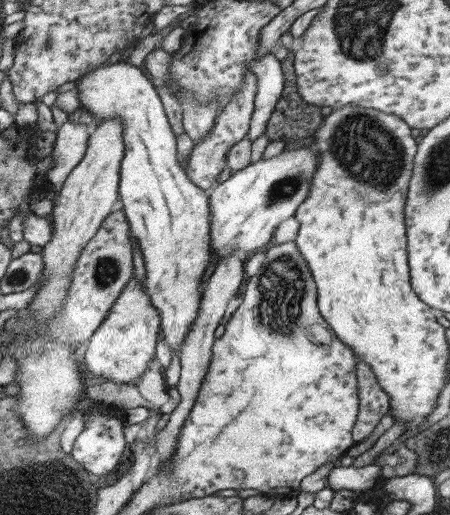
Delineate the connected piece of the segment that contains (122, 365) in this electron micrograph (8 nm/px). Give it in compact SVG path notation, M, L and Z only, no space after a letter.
M132 276L129 285L111 307L107 318L92 334L85 353L88 370L94 376L104 376L117 384L137 384L156 356L156 342L161 336L160 312L143 293L141 281Z

